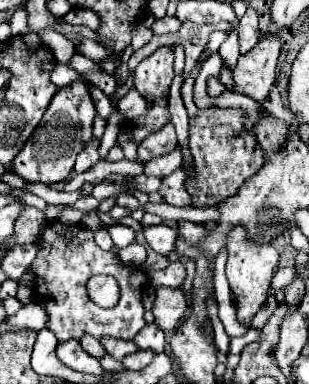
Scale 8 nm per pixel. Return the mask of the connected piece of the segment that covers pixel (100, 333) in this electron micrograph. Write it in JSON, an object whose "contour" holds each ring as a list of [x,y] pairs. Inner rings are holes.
{"contour":[[[57,220],[51,222],[37,242],[37,258],[27,268],[35,280],[35,294],[39,304],[43,304],[49,322],[47,328],[55,332],[61,342],[67,340],[81,340],[85,334],[91,334],[97,340],[103,338],[119,338],[119,340],[133,340],[135,334],[145,326],[143,314],[143,288],[149,284],[147,272],[139,266],[125,266],[121,258],[113,252],[113,260],[107,252],[99,250],[93,240],[93,232],[81,228],[81,224],[67,226]],[[97,274],[113,274],[121,288],[121,300],[113,310],[103,310],[101,306],[93,304],[87,296],[87,282],[91,276]]]}

